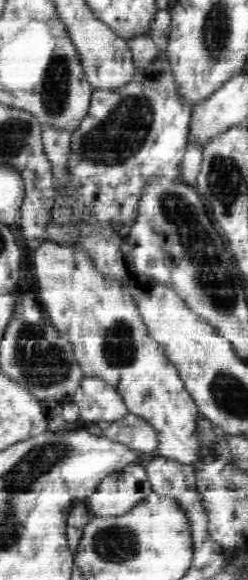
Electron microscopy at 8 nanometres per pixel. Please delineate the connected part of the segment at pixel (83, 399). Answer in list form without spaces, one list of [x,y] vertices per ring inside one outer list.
[[[85,376],[73,402],[79,407],[81,420],[88,423],[118,421],[128,415],[124,398],[99,377]]]

